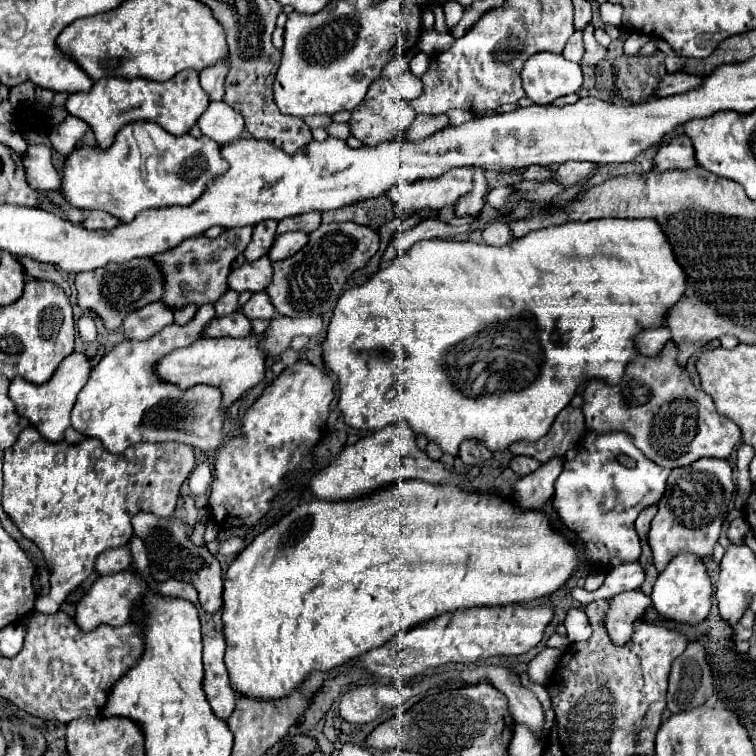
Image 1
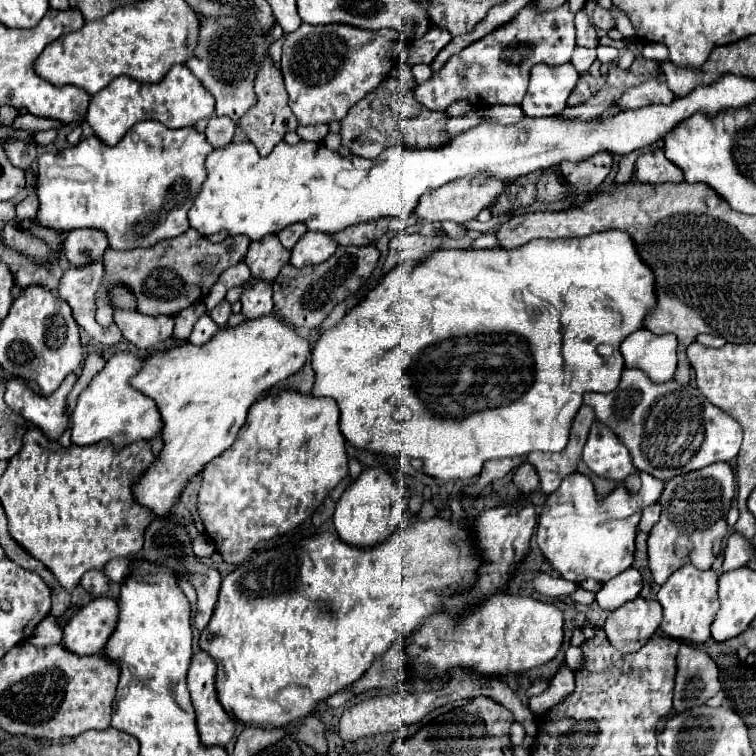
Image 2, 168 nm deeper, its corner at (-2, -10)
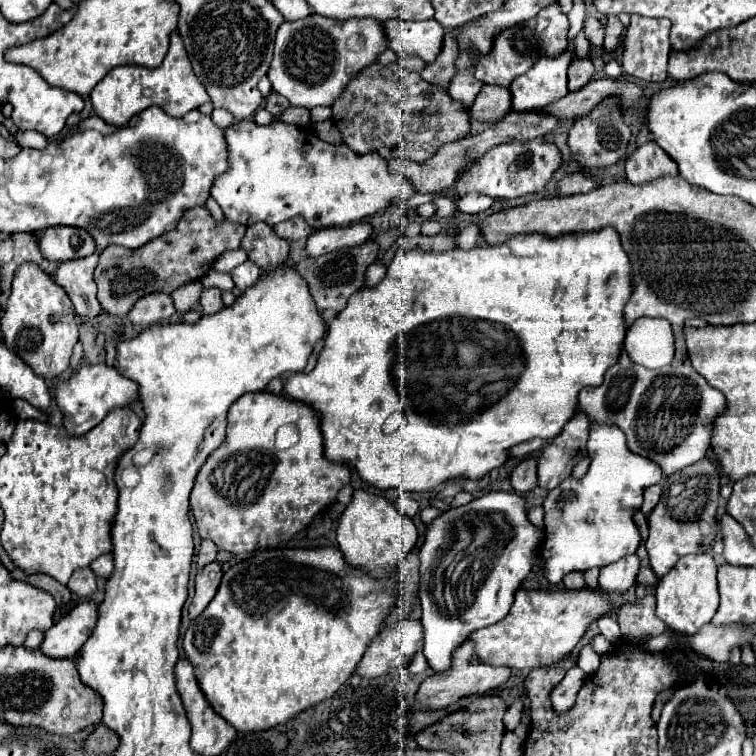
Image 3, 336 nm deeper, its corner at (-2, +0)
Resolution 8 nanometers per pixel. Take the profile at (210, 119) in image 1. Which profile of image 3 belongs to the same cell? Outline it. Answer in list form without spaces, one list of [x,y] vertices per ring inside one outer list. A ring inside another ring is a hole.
[[[214,110],[214,112],[210,114],[210,118],[214,120],[214,124],[216,124],[218,128],[226,128],[226,126],[230,126],[230,124],[234,122],[234,116],[232,116],[228,110]]]

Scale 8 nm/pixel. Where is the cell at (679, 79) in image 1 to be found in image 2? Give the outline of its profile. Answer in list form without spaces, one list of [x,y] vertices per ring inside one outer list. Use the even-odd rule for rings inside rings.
[[[656,78],[646,80],[640,86],[624,90],[624,94],[614,102],[618,110],[634,110],[650,104],[670,104],[674,100],[674,94],[668,90],[668,86]]]

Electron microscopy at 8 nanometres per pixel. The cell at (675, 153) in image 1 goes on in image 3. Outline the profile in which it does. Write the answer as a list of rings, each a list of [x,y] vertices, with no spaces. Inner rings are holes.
[[[654,140],[638,146],[626,160],[626,178],[632,184],[644,184],[660,176],[678,176],[678,166]]]

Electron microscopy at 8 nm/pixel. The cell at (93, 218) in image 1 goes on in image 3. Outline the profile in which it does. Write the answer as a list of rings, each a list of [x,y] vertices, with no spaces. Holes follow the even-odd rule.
[[[52,226],[50,230],[44,230],[40,234],[40,246],[46,258],[58,262],[86,258],[96,252],[94,238],[76,226]]]

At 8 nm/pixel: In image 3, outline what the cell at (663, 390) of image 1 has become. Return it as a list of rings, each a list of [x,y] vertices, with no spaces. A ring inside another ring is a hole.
[[[622,350],[620,360],[606,372],[604,384],[580,390],[578,406],[580,410],[586,410],[586,414],[590,414],[592,422],[614,422],[618,428],[622,428],[628,440],[628,450],[654,460],[662,468],[662,472],[670,476],[676,470],[682,470],[684,466],[690,466],[692,462],[698,462],[706,456],[708,448],[712,446],[712,430],[716,418],[726,412],[726,398],[718,390],[714,390],[692,368],[690,362],[682,366],[666,366],[662,370],[646,370],[644,366],[634,364]]]

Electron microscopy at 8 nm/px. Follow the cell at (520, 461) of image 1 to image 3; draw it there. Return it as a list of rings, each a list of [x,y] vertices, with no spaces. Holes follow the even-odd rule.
[[[526,456],[510,474],[510,484],[516,492],[524,494],[530,492],[538,486],[536,482],[536,458],[534,456]]]

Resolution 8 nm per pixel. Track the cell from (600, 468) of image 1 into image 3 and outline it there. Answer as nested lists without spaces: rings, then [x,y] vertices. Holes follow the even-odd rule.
[[[592,424],[590,426],[590,438],[588,438],[588,456],[590,456],[590,466],[588,472],[582,478],[568,476],[558,490],[550,490],[546,500],[544,500],[544,542],[540,546],[540,556],[546,562],[546,578],[552,584],[560,584],[562,578],[568,572],[586,572],[588,568],[594,566],[608,566],[614,564],[616,560],[634,554],[638,544],[640,544],[640,534],[638,528],[632,520],[636,510],[642,506],[642,494],[648,486],[658,484],[662,480],[662,470],[656,462],[642,458],[638,454],[630,454],[626,450],[626,436],[622,430],[614,424]],[[562,490],[572,490],[576,498],[566,504],[556,504],[556,498],[560,496]]]

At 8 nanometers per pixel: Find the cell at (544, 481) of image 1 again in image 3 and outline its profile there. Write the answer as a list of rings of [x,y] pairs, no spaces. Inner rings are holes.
[[[490,492],[436,518],[420,548],[420,604],[424,656],[436,672],[450,668],[450,654],[468,634],[508,614],[514,592],[532,570],[544,530],[528,520],[526,500],[514,492]],[[488,514],[500,514],[510,532],[490,534]]]

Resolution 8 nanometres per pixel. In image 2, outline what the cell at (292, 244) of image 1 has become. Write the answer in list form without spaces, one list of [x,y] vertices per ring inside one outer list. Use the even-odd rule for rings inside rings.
[[[306,232],[306,236],[302,236],[302,240],[294,246],[290,264],[296,268],[302,268],[304,264],[306,266],[322,264],[324,260],[328,260],[328,256],[336,252],[336,248],[338,248],[338,242],[334,242],[330,234]]]

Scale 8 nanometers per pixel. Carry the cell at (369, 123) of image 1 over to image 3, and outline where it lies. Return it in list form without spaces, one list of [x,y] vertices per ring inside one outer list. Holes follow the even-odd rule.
[[[372,64],[358,72],[358,76],[346,86],[342,98],[334,102],[332,106],[332,122],[338,126],[342,132],[344,144],[350,146],[358,154],[368,154],[370,150],[378,150],[384,158],[410,158],[414,162],[426,162],[430,160],[440,146],[446,142],[460,140],[468,136],[470,132],[470,118],[466,110],[462,108],[462,102],[456,102],[450,98],[448,92],[438,90],[436,86],[430,86],[420,78],[420,74],[410,72],[402,68],[400,64]]]

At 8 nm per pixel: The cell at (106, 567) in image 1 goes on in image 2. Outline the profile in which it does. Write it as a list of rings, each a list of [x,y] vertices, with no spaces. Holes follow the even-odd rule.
[[[90,570],[90,572],[86,572],[86,574],[82,576],[80,584],[82,584],[82,588],[84,588],[86,592],[90,592],[94,598],[102,596],[102,594],[108,590],[108,578],[106,578],[104,572],[100,572],[100,570]]]

